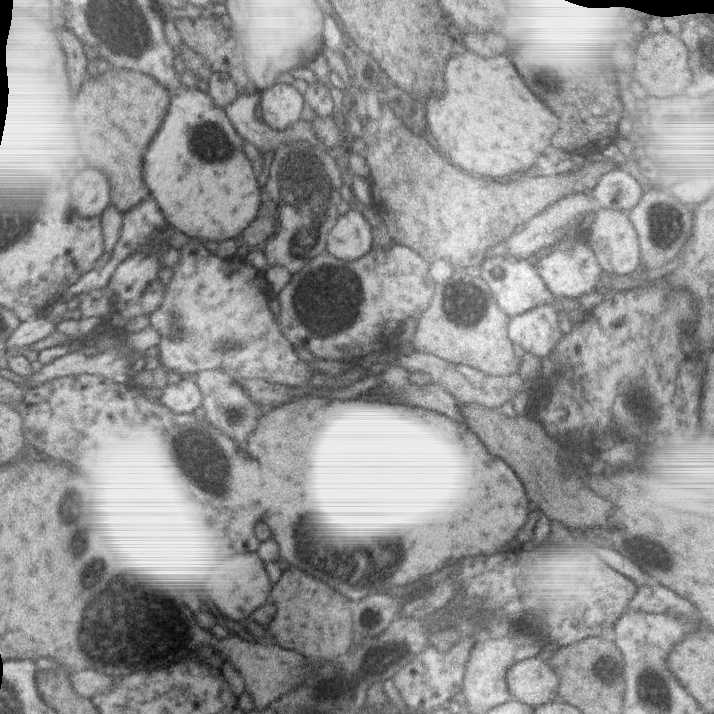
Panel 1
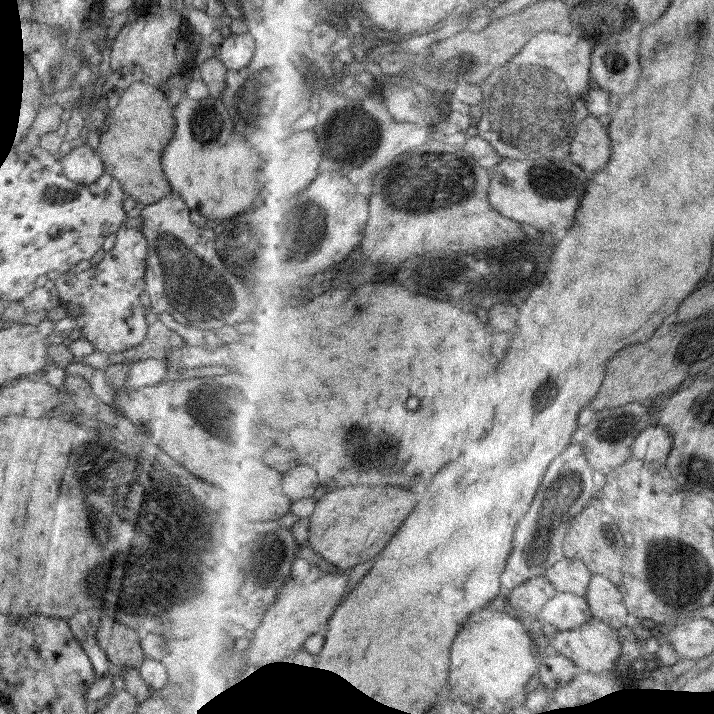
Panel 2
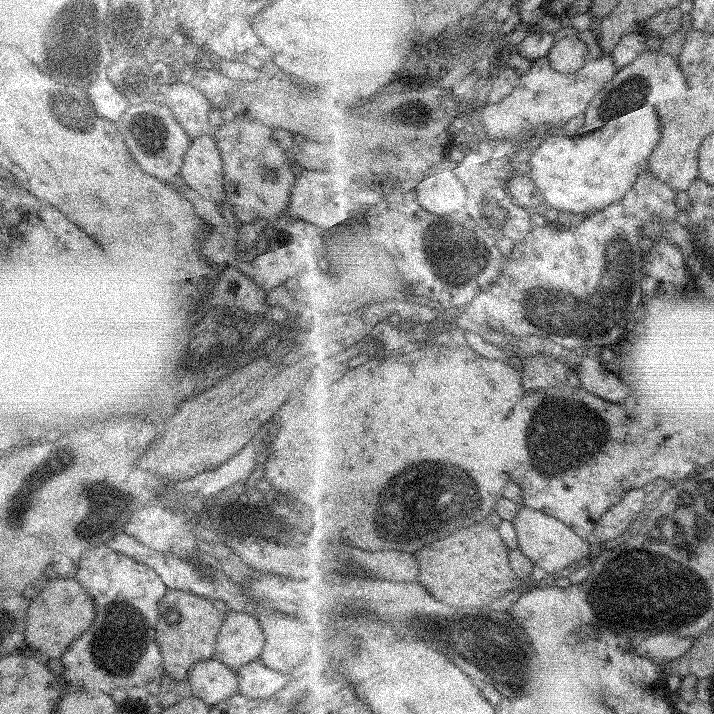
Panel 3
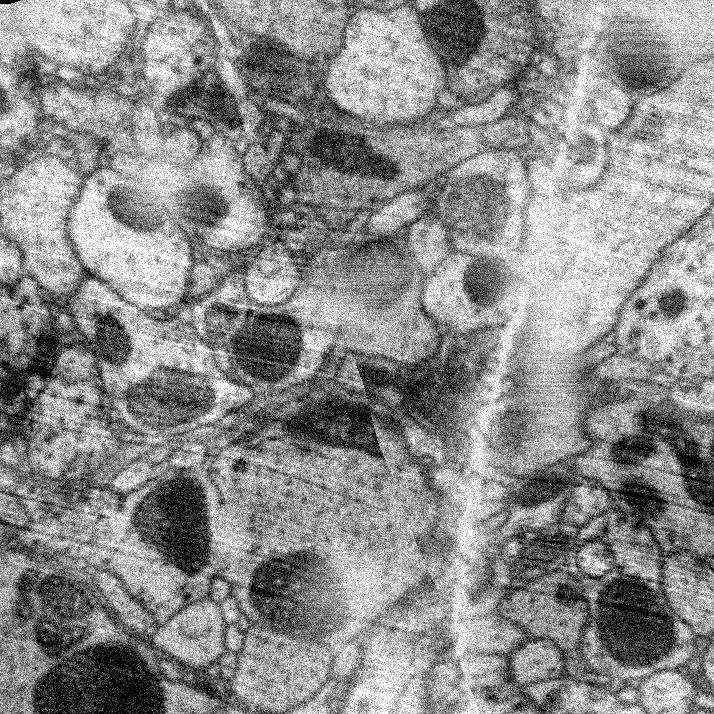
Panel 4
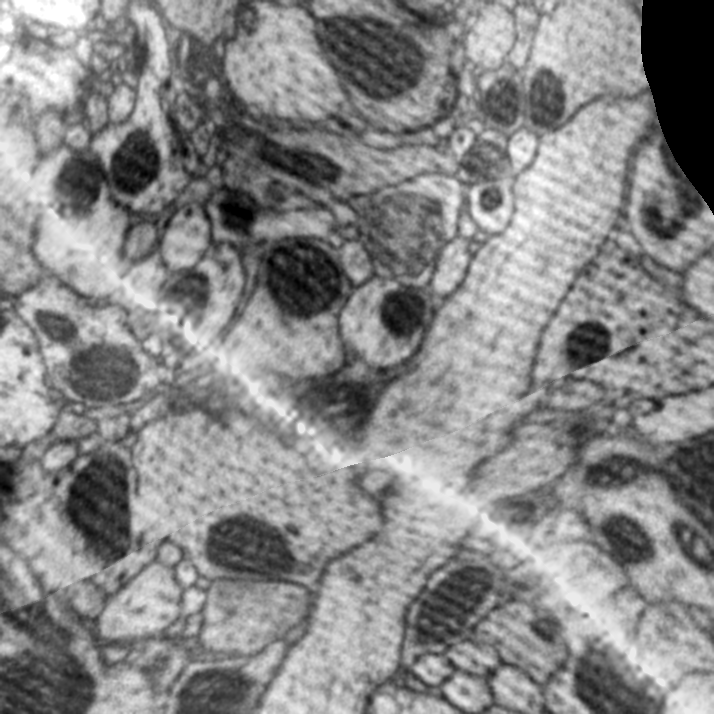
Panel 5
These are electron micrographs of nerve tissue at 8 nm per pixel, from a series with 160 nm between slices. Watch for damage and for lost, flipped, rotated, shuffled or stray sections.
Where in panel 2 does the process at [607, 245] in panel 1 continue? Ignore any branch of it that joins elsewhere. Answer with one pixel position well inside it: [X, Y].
[591, 148]

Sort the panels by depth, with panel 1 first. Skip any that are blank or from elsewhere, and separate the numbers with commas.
1, 3, 4, 5, 2

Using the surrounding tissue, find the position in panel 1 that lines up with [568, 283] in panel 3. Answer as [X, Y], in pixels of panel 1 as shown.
[216, 316]

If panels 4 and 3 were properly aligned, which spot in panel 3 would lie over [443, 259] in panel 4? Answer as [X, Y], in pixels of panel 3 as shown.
[315, 216]

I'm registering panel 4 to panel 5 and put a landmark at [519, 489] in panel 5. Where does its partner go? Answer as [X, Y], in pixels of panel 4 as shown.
[563, 457]

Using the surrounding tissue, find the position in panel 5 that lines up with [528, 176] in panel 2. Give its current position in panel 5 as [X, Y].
[378, 299]

